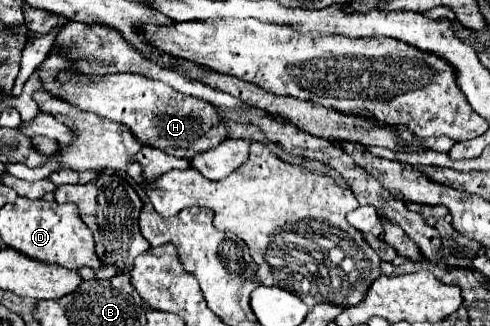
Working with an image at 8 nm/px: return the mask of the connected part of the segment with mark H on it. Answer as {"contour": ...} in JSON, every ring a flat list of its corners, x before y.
{"contour":[[47,56,39,64,39,80,45,92,55,98,69,102,77,110,87,110,99,114,107,120,125,124,141,142,159,148,175,158,191,158,191,154,199,154,209,150,211,146,221,144,225,136,225,128,217,114,213,114,213,104,177,94,171,86,163,82,149,80,137,74,109,74,109,76,85,76,79,74,69,82,59,82,59,72,69,70,69,66,59,56]]}

